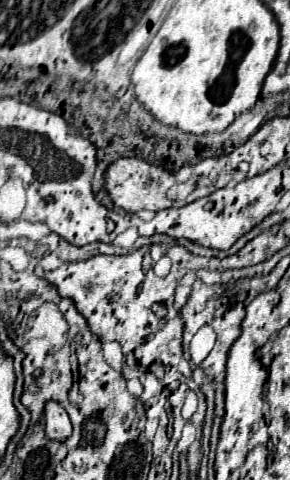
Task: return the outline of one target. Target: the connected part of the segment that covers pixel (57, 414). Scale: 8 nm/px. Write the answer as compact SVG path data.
M46 402L46 406L44 406L44 424L46 424L46 436L50 440L64 442L72 434L70 418L58 402Z

